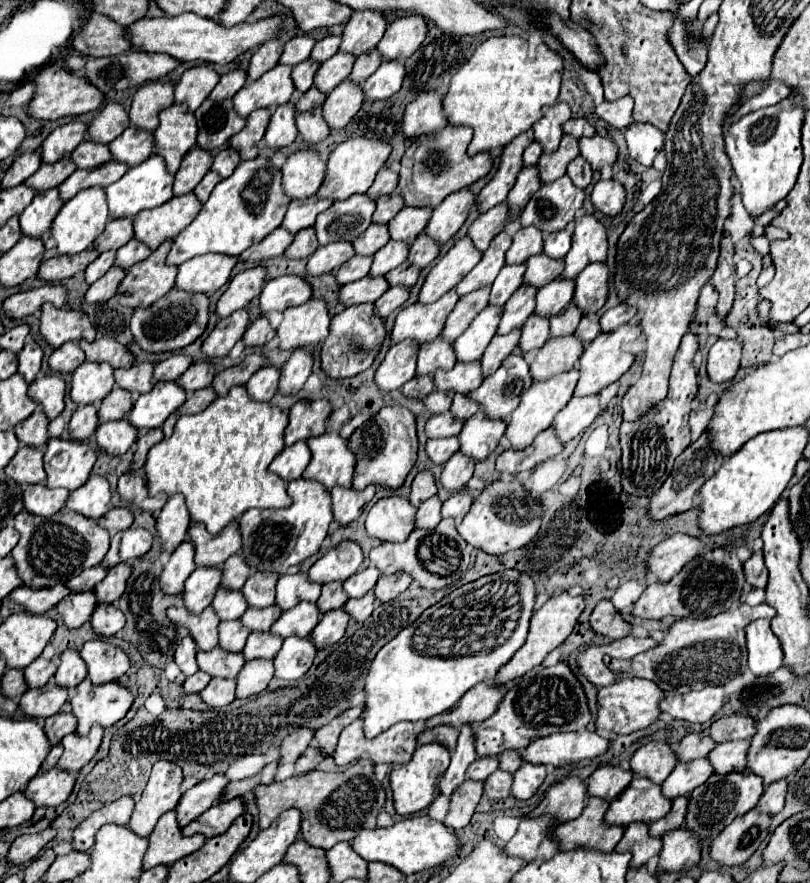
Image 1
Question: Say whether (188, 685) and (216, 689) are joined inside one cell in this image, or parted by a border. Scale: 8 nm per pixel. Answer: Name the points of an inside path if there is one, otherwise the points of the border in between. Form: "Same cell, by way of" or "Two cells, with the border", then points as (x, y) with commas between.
Two cells, with the border (199, 693), (201, 692), (201, 690), (203, 690), (203, 688), (207, 687), (207, 684), (209, 684), (212, 678)

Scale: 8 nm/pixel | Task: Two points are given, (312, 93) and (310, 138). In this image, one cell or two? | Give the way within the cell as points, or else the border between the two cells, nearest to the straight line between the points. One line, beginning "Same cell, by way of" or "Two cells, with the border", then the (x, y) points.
Two cells, with the border (296, 114), (310, 112), (314, 109), (318, 109), (318, 107), (322, 107)

